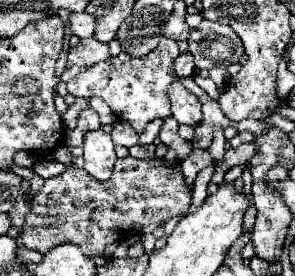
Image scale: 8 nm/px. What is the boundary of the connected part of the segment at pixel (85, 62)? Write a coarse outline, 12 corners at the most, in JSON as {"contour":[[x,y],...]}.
{"contour":[[95,37],[69,49],[61,81],[109,57],[109,45]]}

